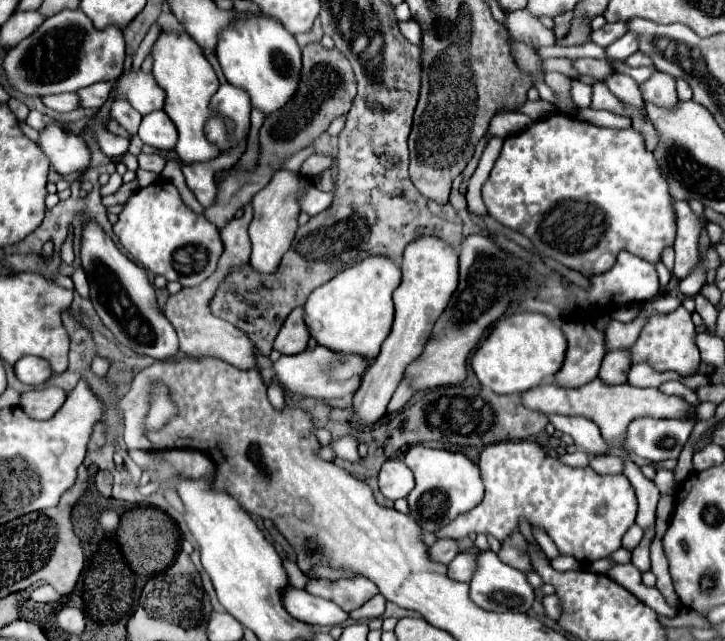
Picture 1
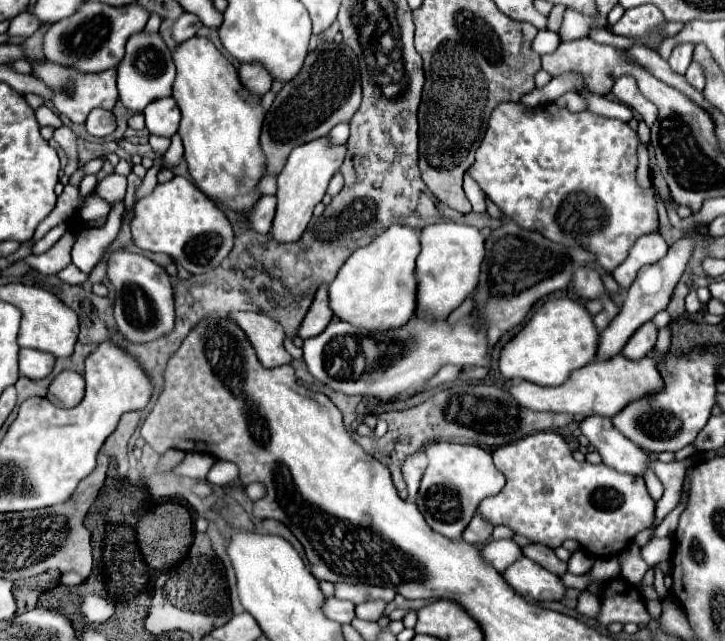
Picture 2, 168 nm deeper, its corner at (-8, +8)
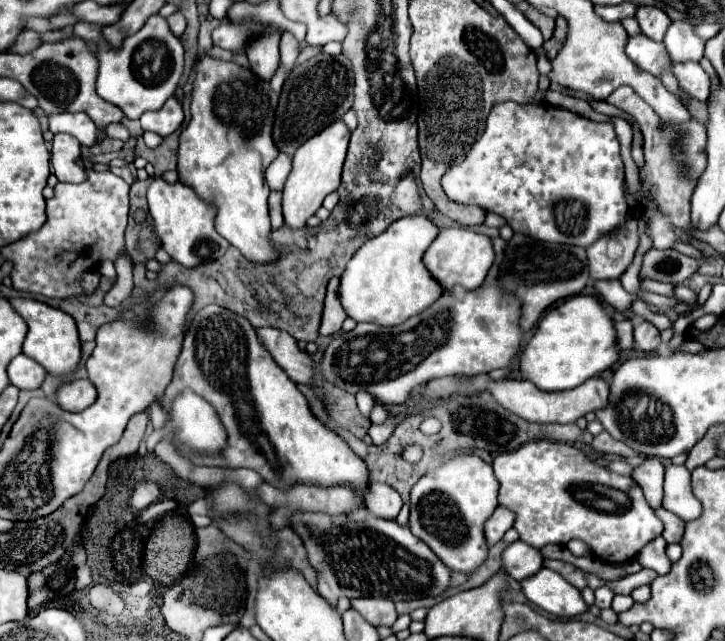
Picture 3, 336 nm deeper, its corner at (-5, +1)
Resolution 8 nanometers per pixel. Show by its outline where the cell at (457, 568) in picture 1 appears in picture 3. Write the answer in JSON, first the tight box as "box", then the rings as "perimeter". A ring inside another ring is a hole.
{"box":[502,541,542,581],"perimeter":[[[514,541],[502,551],[502,569],[516,581],[534,575],[542,567],[542,555],[538,549],[524,541]]]}

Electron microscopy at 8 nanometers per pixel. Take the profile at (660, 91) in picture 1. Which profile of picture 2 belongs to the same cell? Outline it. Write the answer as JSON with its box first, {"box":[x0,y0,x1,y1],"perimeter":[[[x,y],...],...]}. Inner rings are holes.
{"box":[669,42,695,74],"perimeter":[[[683,42],[673,48],[673,52],[669,56],[669,64],[677,74],[685,74],[685,70],[689,68],[691,58],[693,58],[693,48],[695,48],[695,44],[691,44],[691,42]]]}

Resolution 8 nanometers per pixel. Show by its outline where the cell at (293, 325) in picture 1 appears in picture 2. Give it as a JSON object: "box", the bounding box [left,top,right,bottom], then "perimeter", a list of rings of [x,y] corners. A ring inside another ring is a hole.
{"box":[299,284,333,338],"perimeter":[[[321,284],[317,294],[315,294],[315,300],[301,324],[301,332],[299,336],[301,338],[313,338],[317,334],[321,334],[329,322],[333,320],[333,310],[329,308],[329,292],[327,292],[327,284]]]}

